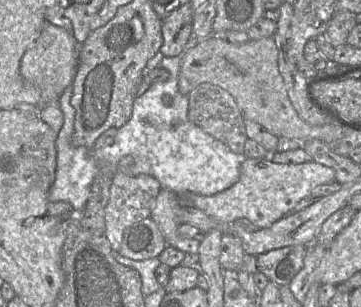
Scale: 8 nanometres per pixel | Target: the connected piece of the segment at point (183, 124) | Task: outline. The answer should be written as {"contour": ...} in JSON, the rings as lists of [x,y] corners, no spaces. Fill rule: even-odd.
{"contour":[[[159,51],[148,60],[146,68],[149,71],[156,66],[161,66],[168,70],[169,77],[166,81],[149,85],[144,94],[134,99],[130,119],[125,125],[117,129],[113,143],[104,148],[88,149],[84,146],[75,146],[73,144],[75,110],[71,105],[72,84],[66,88],[59,98],[59,107],[63,114],[63,125],[57,135],[55,180],[48,193],[50,202],[68,202],[75,211],[83,211],[88,202],[98,169],[102,169],[102,167],[104,167],[104,171],[113,171],[113,176],[116,171],[121,171],[131,176],[151,175],[159,181],[161,188],[168,188],[174,191],[179,198],[180,196],[186,196],[186,194],[214,195],[231,187],[238,180],[241,164],[246,159],[244,153],[237,154],[232,152],[224,143],[205,133],[188,119],[188,96],[181,94],[178,90],[181,60],[182,55],[164,57]],[[165,94],[169,94],[172,97],[170,105],[163,103]]]}

